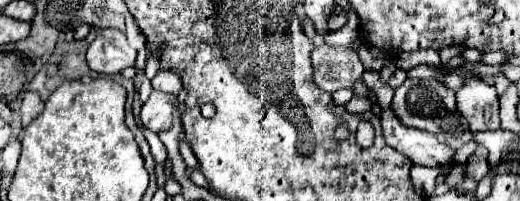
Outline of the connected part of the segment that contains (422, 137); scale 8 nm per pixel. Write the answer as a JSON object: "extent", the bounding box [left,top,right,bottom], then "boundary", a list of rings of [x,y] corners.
{"extent":[380,109,454,166],"boundary":[[[390,109],[380,113],[380,123],[386,143],[412,159],[413,165],[441,166],[449,163],[450,157],[454,155],[450,147],[438,143],[438,139],[434,139],[434,135],[430,135],[428,131],[418,131],[414,127],[402,125]]]}

